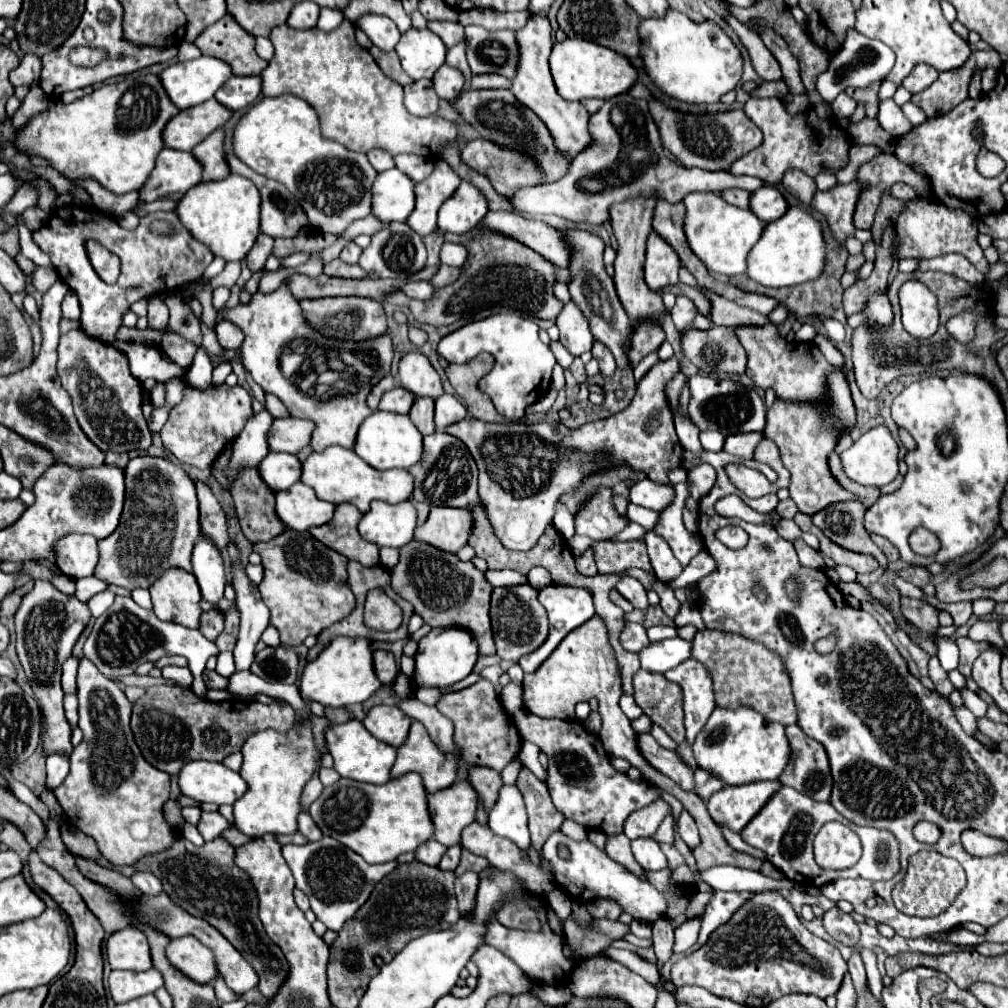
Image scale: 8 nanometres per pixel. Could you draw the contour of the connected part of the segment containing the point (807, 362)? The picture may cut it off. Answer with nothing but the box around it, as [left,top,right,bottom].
[735,325,837,401]

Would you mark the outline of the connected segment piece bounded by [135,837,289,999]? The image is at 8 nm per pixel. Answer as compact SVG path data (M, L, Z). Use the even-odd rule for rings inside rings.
M217 837L203 847L195 847L189 841L175 841L169 851L145 857L135 867L155 873L155 877L159 877L163 883L163 891L171 897L171 901L175 901L175 905L193 917L205 919L217 931L221 931L257 971L261 993L267 999L275 997L283 981L287 981L289 965L281 949L273 945L259 921L259 899L255 887L251 885L251 877L247 877L247 873L235 865L235 847L231 847L223 837Z

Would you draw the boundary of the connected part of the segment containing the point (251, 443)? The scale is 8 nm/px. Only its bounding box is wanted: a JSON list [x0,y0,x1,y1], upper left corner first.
[213,409,273,489]

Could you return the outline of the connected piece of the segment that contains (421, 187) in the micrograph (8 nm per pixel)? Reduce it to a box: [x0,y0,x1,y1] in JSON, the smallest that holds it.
[407,161,459,237]

